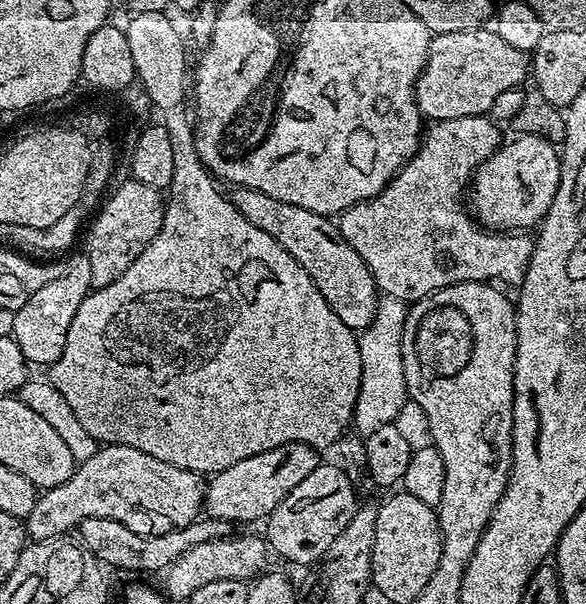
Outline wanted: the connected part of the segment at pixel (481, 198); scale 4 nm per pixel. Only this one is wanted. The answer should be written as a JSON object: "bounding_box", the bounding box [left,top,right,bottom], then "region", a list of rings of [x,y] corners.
{"bounding_box":[468,134,562,233],"region":[[[521,134],[503,143],[474,173],[472,187],[468,192],[468,204],[472,215],[481,227],[495,232],[517,233],[517,228],[530,228],[541,224],[548,214],[548,206],[552,206],[552,198],[556,198],[556,190],[560,186],[560,170],[562,161],[560,152],[555,145],[549,144],[544,138],[523,136]]]}

